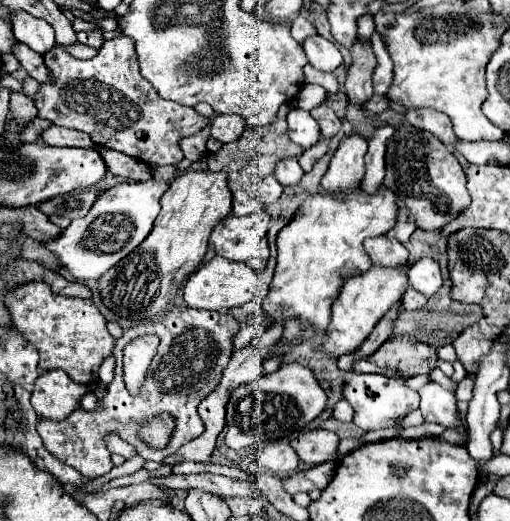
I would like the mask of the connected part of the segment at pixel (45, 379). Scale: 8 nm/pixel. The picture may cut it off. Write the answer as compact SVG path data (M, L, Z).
M51 370L35 380L31 406L41 418L59 422L67 418L67 414L79 410L79 402L87 392L89 386L75 384L67 374L63 374L63 370Z

